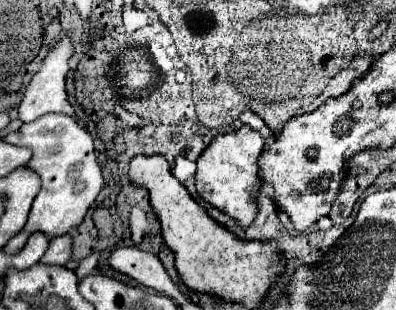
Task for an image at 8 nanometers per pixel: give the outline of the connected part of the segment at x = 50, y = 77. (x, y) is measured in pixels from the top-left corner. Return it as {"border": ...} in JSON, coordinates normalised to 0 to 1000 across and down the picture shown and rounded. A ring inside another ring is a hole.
{"border":[[[164,116],[139,155],[124,161],[119,187],[104,200],[104,226],[78,252],[78,271],[63,290],[58,329],[48,342],[48,387],[53,394],[78,394],[78,387],[93,387],[98,374],[129,368],[129,361],[169,368],[179,381],[194,381],[184,342],[169,323],[169,297],[164,297],[164,239],[174,232],[174,187],[179,187],[179,174],[184,174],[184,148],[179,148],[174,116]]]}

